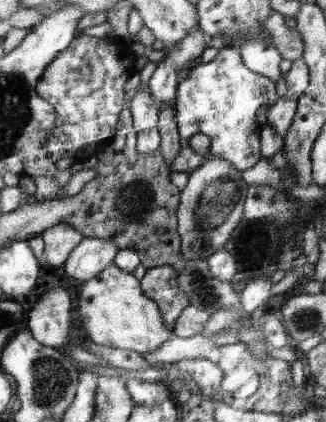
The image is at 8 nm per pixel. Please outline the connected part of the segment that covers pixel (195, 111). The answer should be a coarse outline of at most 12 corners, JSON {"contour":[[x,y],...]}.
{"contour":[[237,47],[192,64],[174,111],[172,172],[213,158],[241,171],[263,161],[259,108],[276,82]]}

